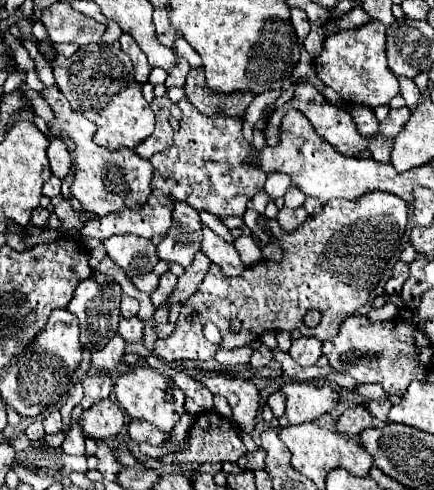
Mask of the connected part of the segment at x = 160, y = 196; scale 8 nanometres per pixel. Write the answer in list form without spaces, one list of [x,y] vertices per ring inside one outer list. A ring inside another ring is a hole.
[[[187,98],[179,100],[177,106],[183,112],[181,128],[175,132],[173,144],[151,156],[155,168],[151,180],[151,206],[165,206],[171,212],[173,202],[187,202],[197,210],[207,210],[217,218],[243,216],[251,198],[263,190],[267,174],[261,168],[249,166],[251,144],[241,134],[243,120],[239,116],[205,116]]]

